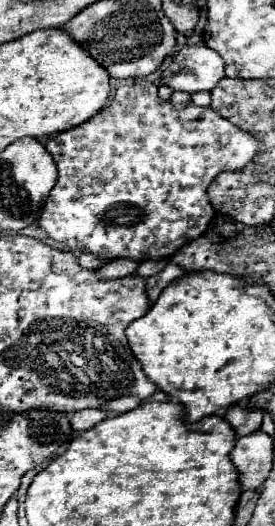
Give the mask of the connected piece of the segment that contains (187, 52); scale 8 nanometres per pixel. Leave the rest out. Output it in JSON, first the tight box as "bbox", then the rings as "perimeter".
{"bbox":[162,43,224,91],"perimeter":[[[204,43],[182,47],[162,73],[162,85],[172,91],[212,91],[224,79],[224,59]]]}

